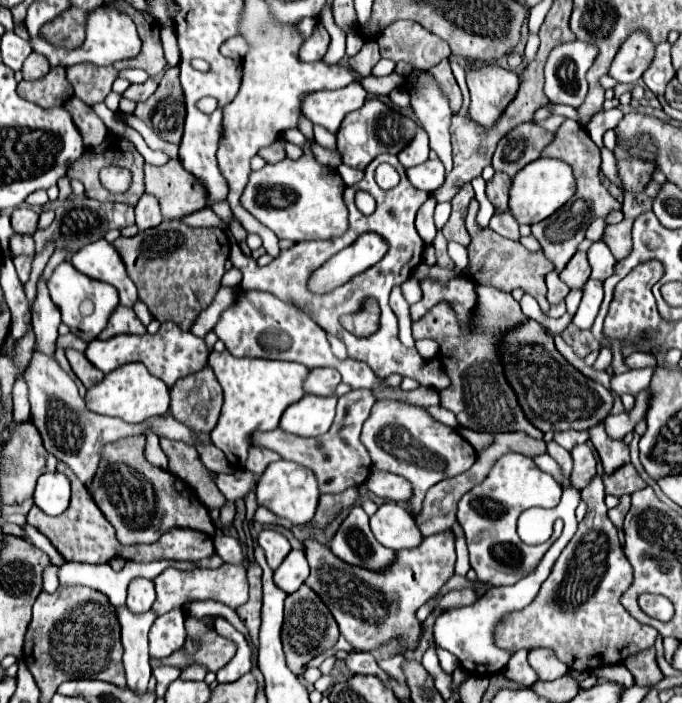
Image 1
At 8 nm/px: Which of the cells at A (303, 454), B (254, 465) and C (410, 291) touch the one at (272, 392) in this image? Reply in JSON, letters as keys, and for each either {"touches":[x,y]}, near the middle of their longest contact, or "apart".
{"A":{"touches":[261,431]},"B":{"touches":[247,456]},"C":"apart"}

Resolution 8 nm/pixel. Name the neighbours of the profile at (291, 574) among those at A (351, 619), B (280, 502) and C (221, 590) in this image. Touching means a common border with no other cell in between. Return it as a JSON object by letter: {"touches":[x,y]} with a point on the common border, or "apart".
{"A":{"touches":[308,564]},"B":"apart","C":"apart"}

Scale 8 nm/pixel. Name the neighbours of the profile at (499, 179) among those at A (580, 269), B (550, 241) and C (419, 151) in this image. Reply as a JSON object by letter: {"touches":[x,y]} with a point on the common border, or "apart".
{"A":"apart","B":"apart","C":"apart"}

